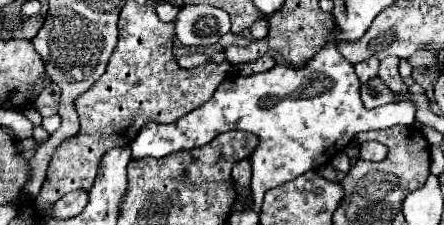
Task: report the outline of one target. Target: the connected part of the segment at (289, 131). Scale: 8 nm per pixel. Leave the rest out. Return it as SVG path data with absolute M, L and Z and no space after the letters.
M328 44L306 66L274 66L268 72L224 80L206 104L188 112L180 120L172 124L150 122L144 126L130 148L132 158L164 158L178 150L200 148L228 130L254 132L260 136L260 144L250 156L252 194L256 208L260 208L262 198L270 188L330 162L356 134L394 124L413 126L415 116L416 102L412 100L366 110L360 98L360 80L356 78L354 66L336 52L334 44Z

